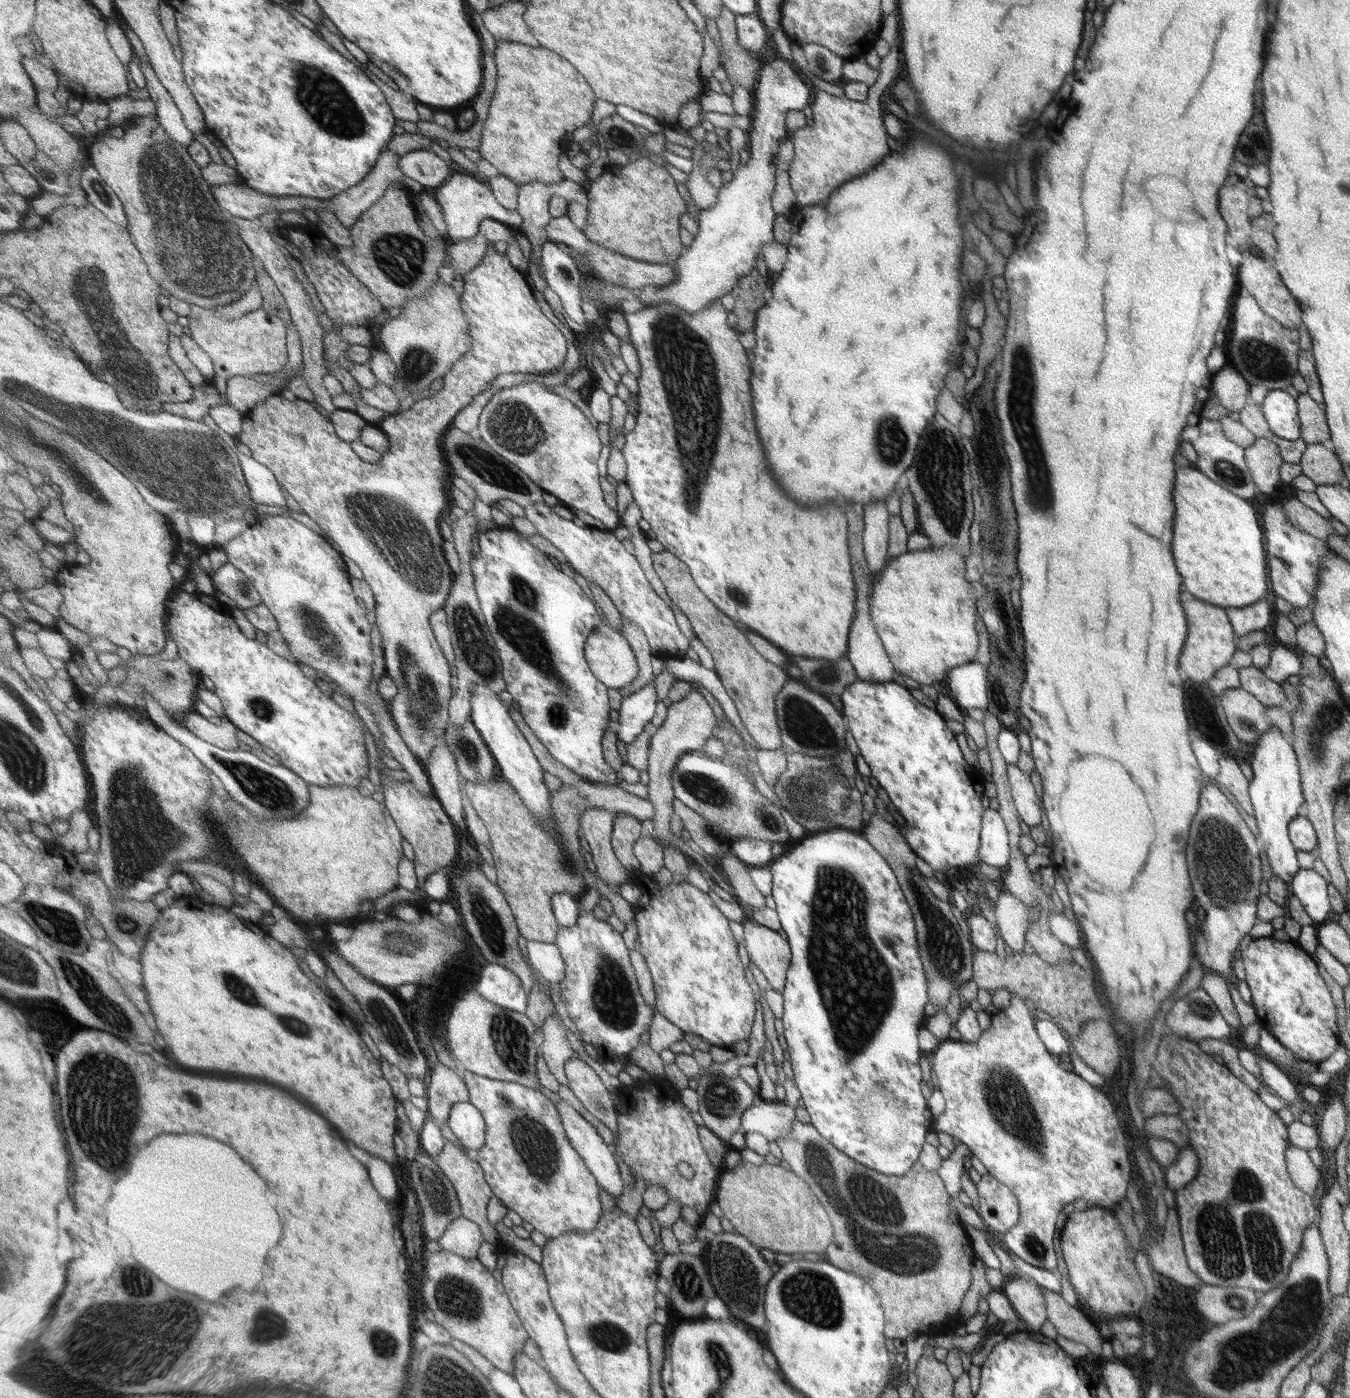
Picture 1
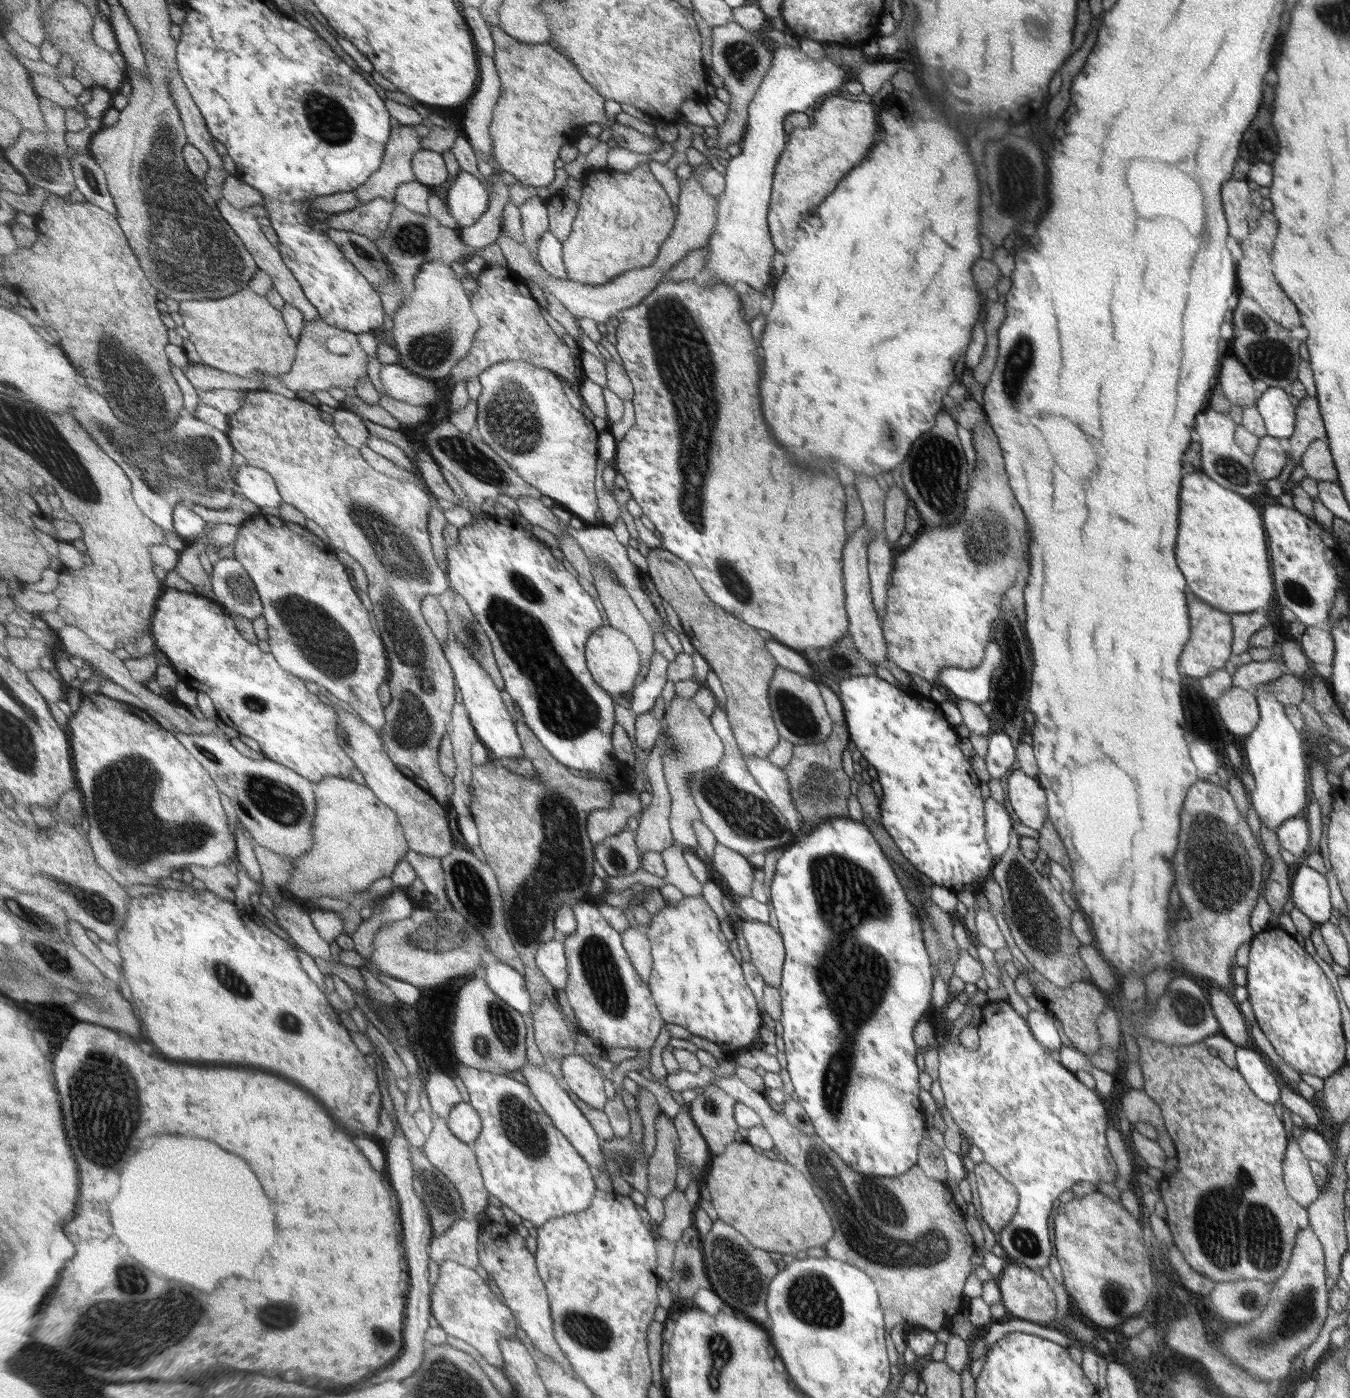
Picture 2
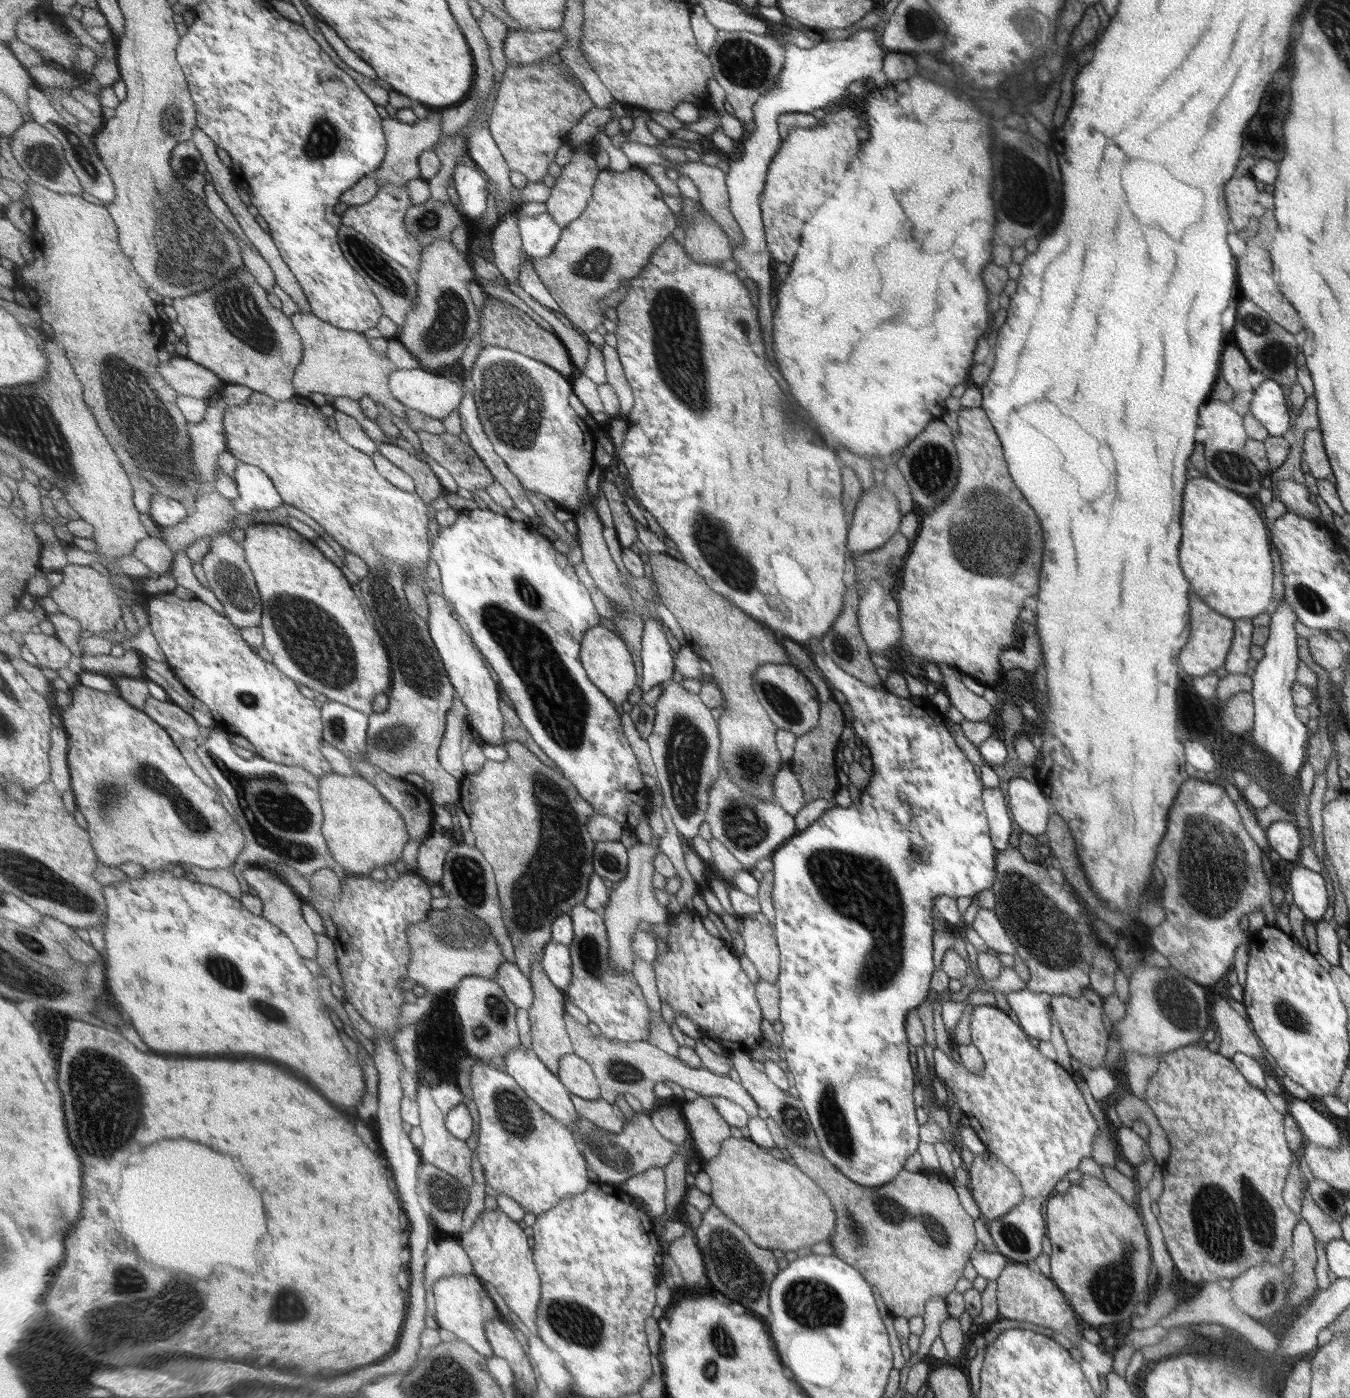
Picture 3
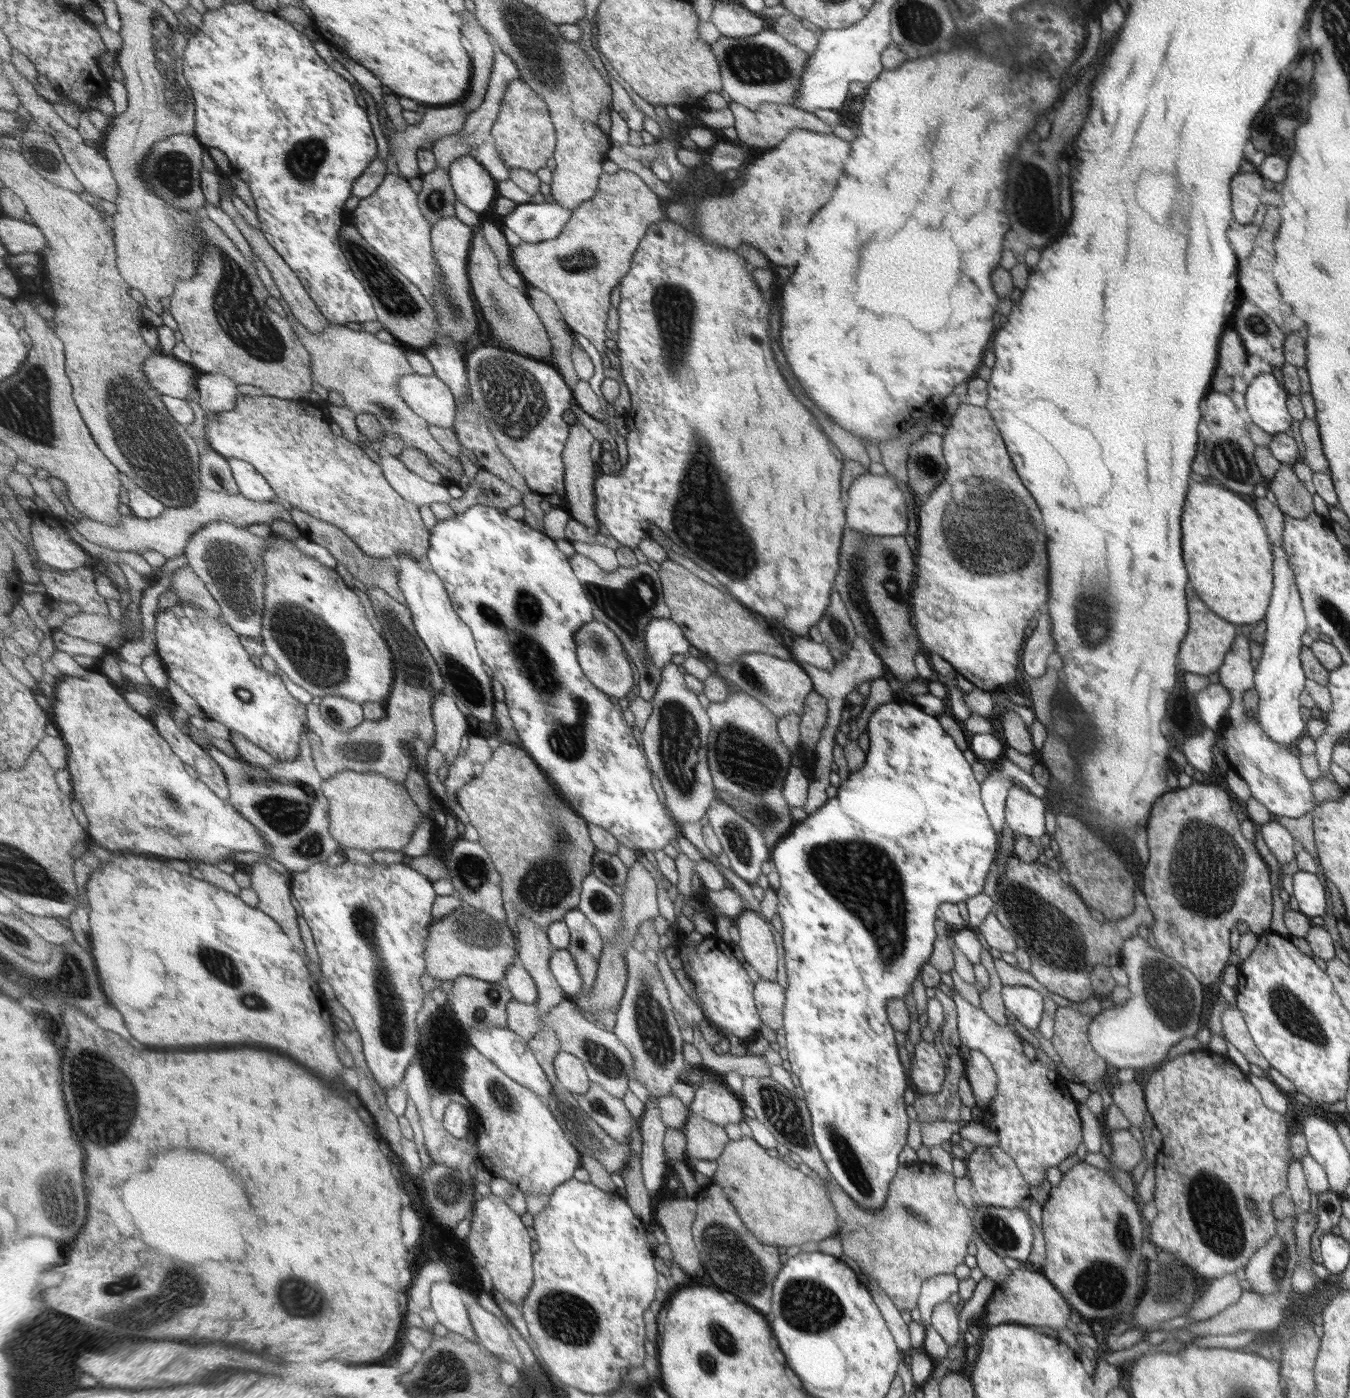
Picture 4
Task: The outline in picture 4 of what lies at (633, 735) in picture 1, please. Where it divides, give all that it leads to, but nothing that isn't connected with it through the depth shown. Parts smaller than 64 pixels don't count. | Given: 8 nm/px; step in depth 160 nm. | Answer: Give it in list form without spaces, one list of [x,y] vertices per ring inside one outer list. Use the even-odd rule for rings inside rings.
[[[656,618],[645,628],[646,645],[649,654],[661,670],[671,664],[675,654],[688,653],[691,648],[689,639],[684,635],[682,626],[672,618]]]

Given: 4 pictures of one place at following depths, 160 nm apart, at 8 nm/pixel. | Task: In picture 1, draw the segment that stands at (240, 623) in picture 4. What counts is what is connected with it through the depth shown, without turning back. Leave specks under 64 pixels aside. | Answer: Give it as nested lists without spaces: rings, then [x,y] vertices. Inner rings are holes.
[[[230,560],[211,576],[213,587],[233,600],[240,609],[252,609],[262,604],[262,595],[254,582]]]

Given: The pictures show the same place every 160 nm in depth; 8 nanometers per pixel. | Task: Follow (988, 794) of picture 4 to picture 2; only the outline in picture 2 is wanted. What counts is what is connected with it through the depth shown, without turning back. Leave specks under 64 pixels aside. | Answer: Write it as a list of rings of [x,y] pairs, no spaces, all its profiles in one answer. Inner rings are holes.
[[[993,798],[986,800],[986,843],[995,860],[1007,850],[1008,837],[1011,833],[1011,820],[1004,806],[997,804]]]

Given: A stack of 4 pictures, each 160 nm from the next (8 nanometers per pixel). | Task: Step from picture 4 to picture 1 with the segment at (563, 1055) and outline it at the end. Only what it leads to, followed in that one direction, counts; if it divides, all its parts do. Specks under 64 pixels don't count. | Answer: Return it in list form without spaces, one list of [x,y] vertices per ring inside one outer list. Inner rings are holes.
[[[573,1058],[566,1062],[566,1074],[570,1087],[585,1108],[617,1134],[620,1128],[617,1105],[597,1072],[583,1060]]]

